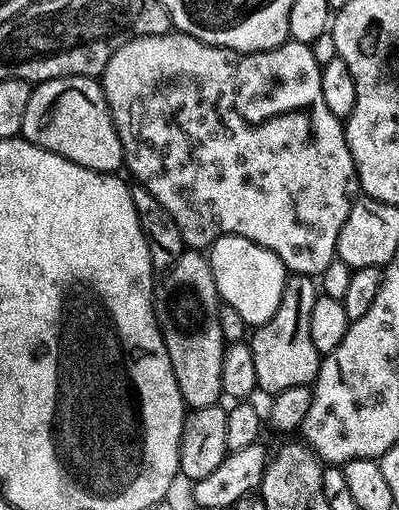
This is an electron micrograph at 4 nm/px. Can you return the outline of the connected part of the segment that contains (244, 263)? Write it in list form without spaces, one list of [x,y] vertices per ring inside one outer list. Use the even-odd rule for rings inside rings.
[[[224,235],[216,239],[212,247],[208,248],[207,258],[222,304],[235,309],[235,313],[243,317],[246,325],[265,323],[275,313],[275,309],[279,309],[287,268],[282,265],[275,253],[260,247],[255,241],[247,241],[247,237]]]

